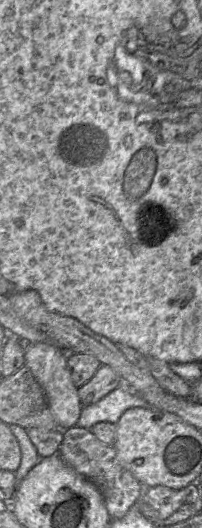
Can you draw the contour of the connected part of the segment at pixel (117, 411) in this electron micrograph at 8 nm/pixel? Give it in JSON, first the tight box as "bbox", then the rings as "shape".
{"bbox":[75,383,152,429],"shape":[[[123,383],[97,402],[82,407],[75,426],[90,429],[98,422],[117,423],[129,408],[152,408],[129,384]]]}

